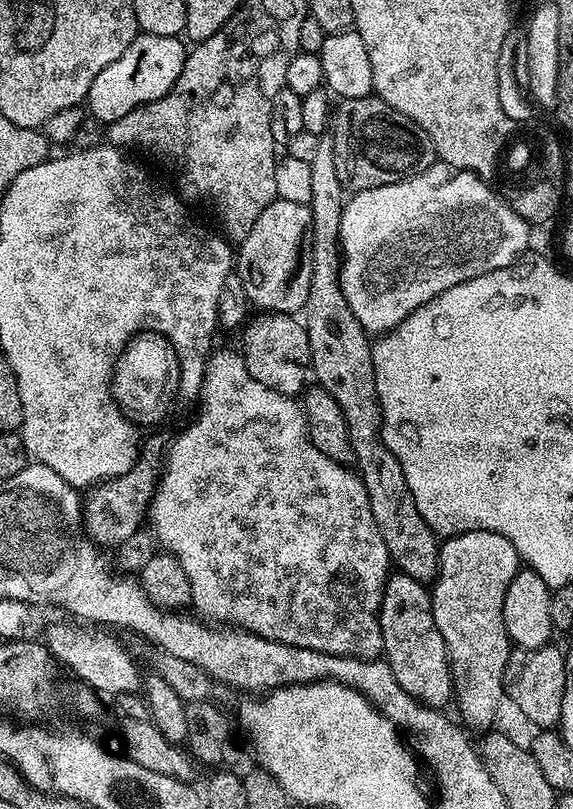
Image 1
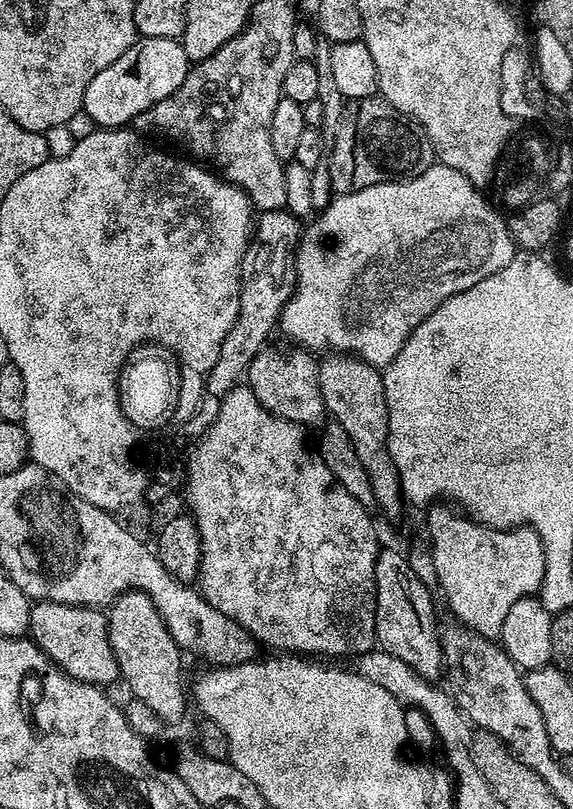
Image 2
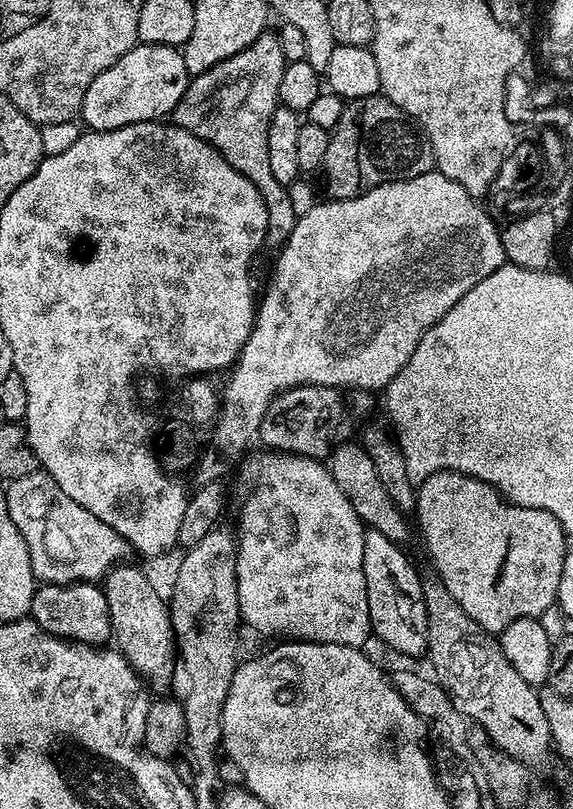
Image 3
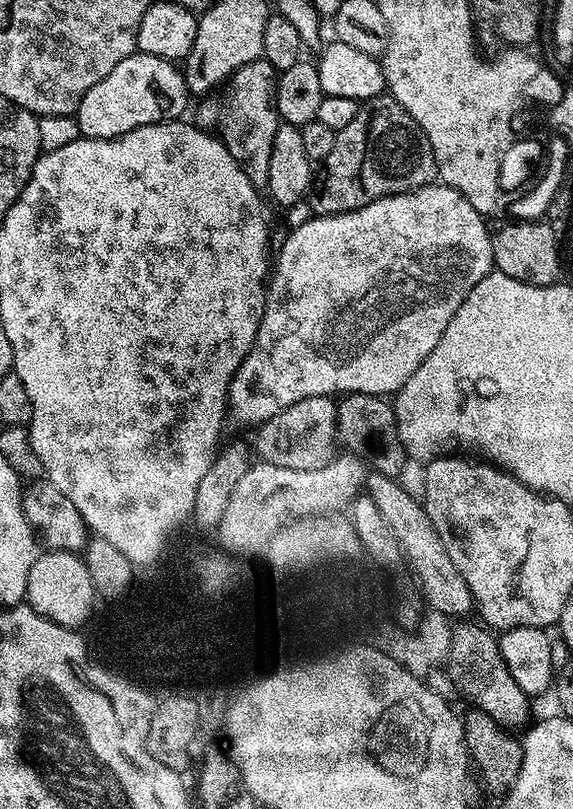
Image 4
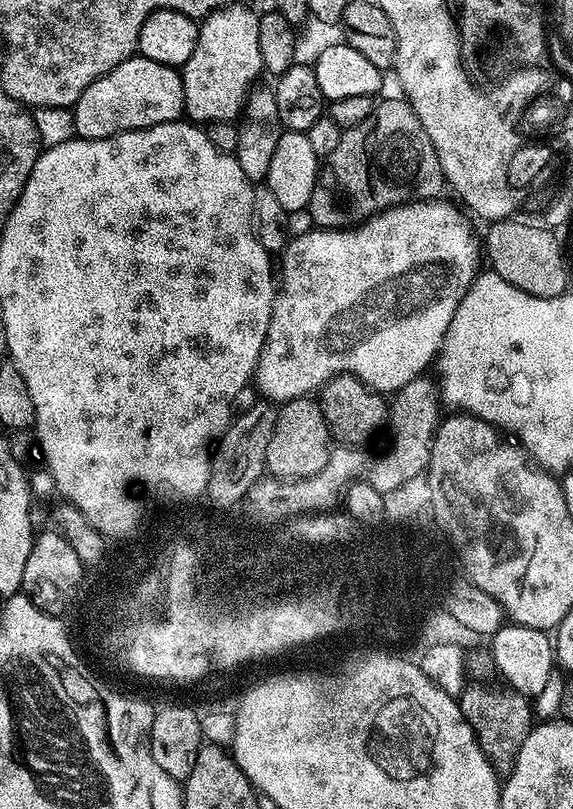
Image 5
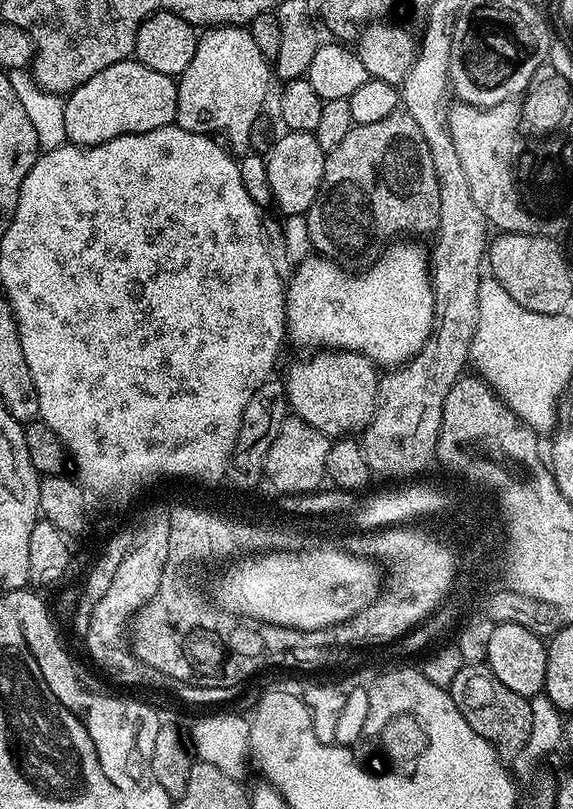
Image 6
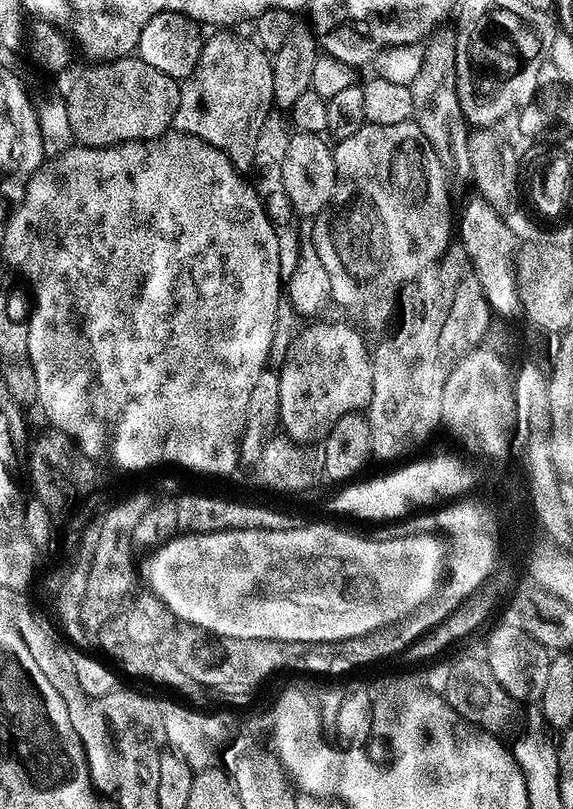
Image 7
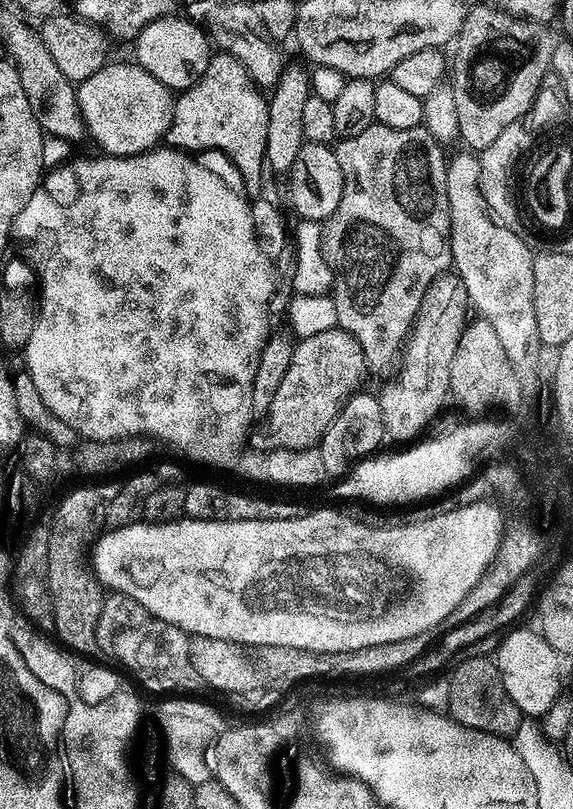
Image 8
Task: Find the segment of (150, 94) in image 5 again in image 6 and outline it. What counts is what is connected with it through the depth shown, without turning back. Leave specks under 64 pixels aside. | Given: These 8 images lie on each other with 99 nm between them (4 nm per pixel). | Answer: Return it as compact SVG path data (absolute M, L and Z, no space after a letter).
M135 58L114 62L94 78L67 93L65 104L67 143L101 144L126 134L142 134L176 122L177 81Z

